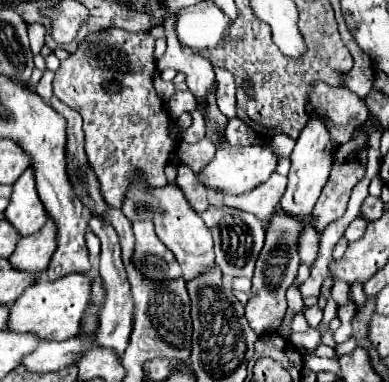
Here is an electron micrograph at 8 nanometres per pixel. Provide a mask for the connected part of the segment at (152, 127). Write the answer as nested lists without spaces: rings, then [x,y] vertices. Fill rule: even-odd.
[[[106,28],[96,34],[88,34],[74,54],[70,54],[54,76],[54,96],[68,104],[70,108],[78,110],[84,118],[84,134],[86,134],[86,156],[90,168],[96,172],[100,182],[102,198],[112,206],[120,208],[126,200],[126,190],[132,184],[132,176],[144,176],[148,188],[166,186],[168,180],[164,176],[164,166],[168,164],[170,154],[174,152],[176,144],[170,138],[168,126],[170,116],[158,98],[152,76],[156,72],[156,58],[154,58],[154,36],[150,32],[126,32],[120,28]],[[106,82],[120,82],[120,92],[106,92]]]

